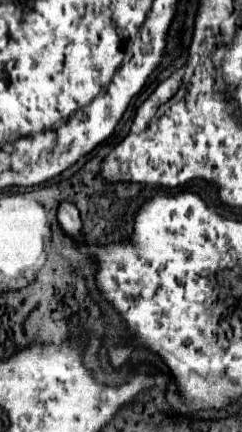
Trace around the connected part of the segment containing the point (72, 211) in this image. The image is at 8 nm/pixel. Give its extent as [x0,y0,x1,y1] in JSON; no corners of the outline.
[56,201,82,239]

